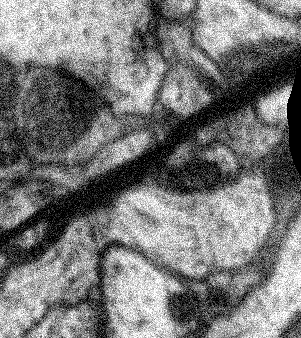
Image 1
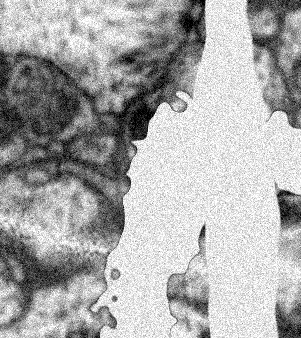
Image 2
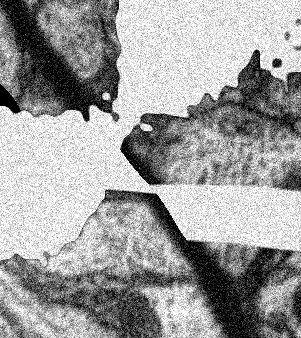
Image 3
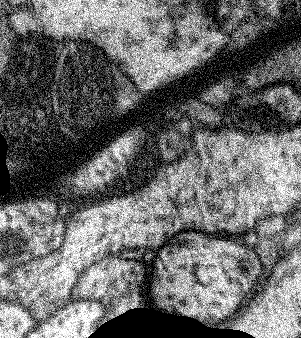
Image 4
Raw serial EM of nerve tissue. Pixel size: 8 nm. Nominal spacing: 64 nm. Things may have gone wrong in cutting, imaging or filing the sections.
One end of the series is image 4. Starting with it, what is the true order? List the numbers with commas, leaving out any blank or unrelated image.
4, 1, 2, 3

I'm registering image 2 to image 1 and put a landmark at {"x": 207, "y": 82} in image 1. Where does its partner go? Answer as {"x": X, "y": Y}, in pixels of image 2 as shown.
{"x": 271, "y": 97}

